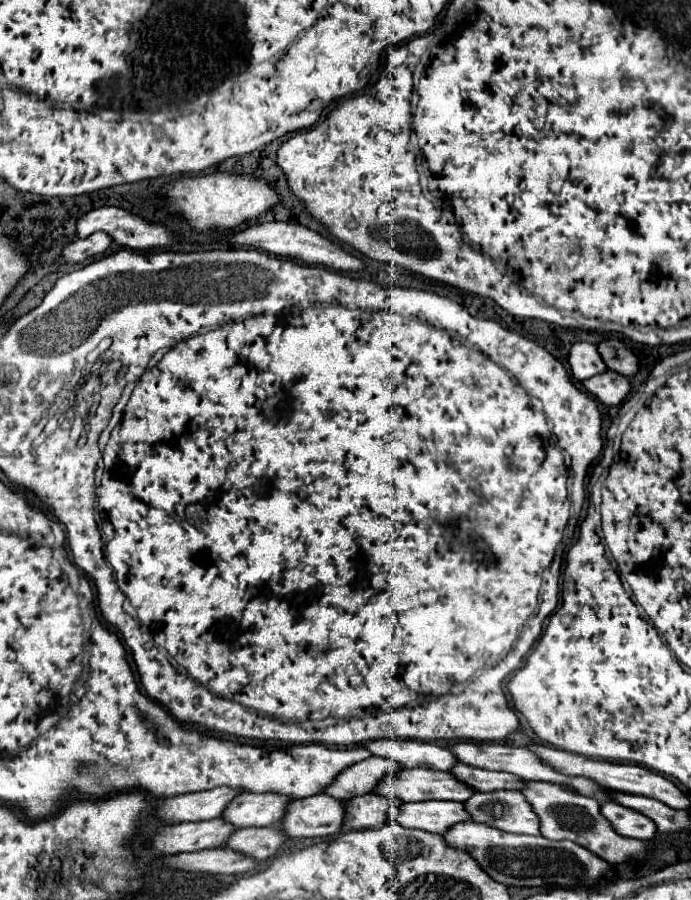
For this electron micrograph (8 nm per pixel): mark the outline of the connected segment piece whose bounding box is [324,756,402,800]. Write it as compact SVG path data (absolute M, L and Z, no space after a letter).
M372 756L340 772L338 778L324 792L342 800L362 796L372 792L374 784L378 784L378 780L382 780L386 772L400 772L400 770L402 768L398 768L398 764L394 764L392 760L382 760L382 756Z

